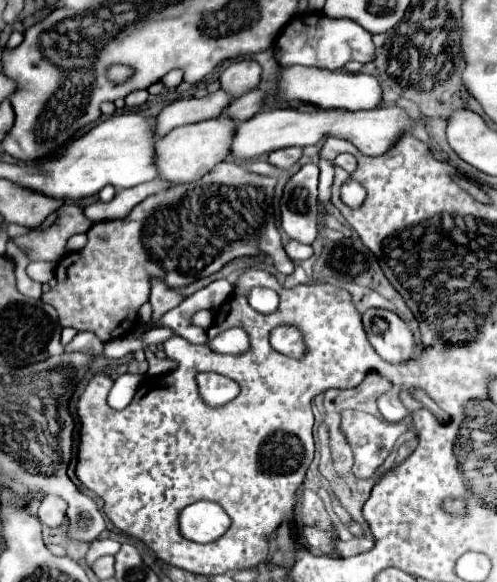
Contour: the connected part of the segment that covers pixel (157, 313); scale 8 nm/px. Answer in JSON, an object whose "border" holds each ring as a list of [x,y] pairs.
{"border":[[[153,278],[153,282],[151,282],[151,298],[149,298],[149,302],[153,306],[153,316],[145,326],[153,326],[153,318],[161,318],[173,306],[179,306],[183,302],[183,298],[185,298],[183,294],[169,288],[165,282]]]}

